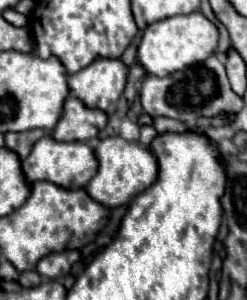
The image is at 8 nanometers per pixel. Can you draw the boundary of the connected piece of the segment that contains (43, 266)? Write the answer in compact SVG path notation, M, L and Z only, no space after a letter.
M65 249L59 253L51 253L49 257L43 257L37 265L37 271L47 279L57 279L69 273L73 263L81 259L81 251L77 249Z

